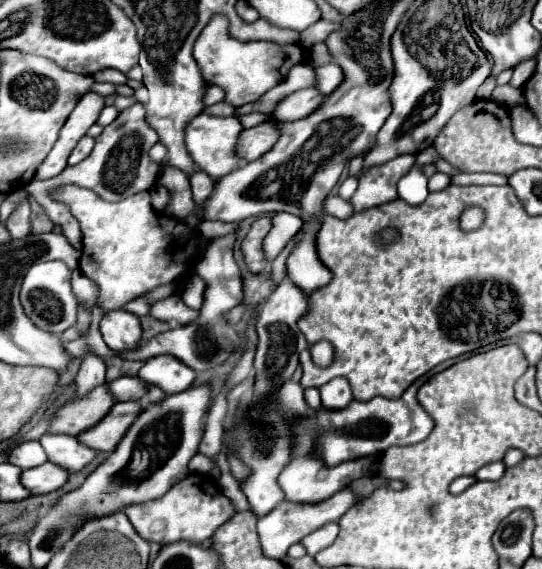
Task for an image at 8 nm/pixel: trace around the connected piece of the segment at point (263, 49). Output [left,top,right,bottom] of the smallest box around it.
[194,16,308,106]

